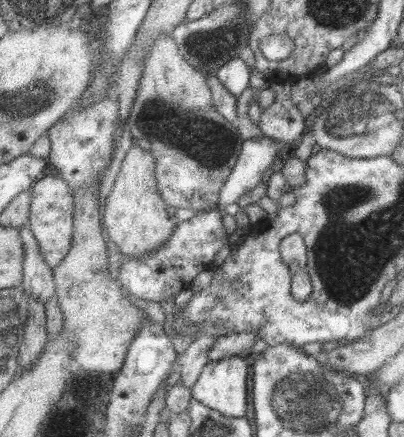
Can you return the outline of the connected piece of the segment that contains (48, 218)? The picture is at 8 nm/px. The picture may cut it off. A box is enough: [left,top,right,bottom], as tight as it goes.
[30,172,75,269]

